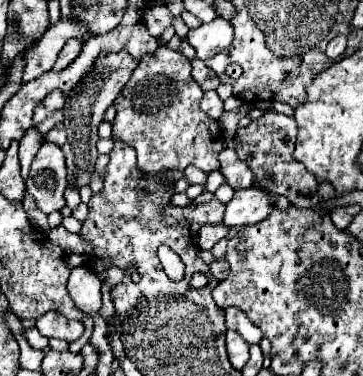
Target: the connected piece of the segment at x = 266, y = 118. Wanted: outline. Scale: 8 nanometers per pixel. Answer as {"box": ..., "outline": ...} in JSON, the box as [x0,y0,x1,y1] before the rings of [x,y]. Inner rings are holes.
{"box":[234,111,320,209],"outline":[[[268,111],[260,119],[254,119],[248,127],[242,127],[236,131],[236,137],[234,137],[236,153],[244,163],[248,163],[250,171],[254,173],[254,179],[260,181],[262,187],[266,187],[270,193],[288,197],[294,207],[312,207],[314,209],[320,203],[320,197],[316,191],[318,181],[292,155],[296,135],[298,135],[298,125],[294,123],[294,117],[280,115],[276,111]]]}

